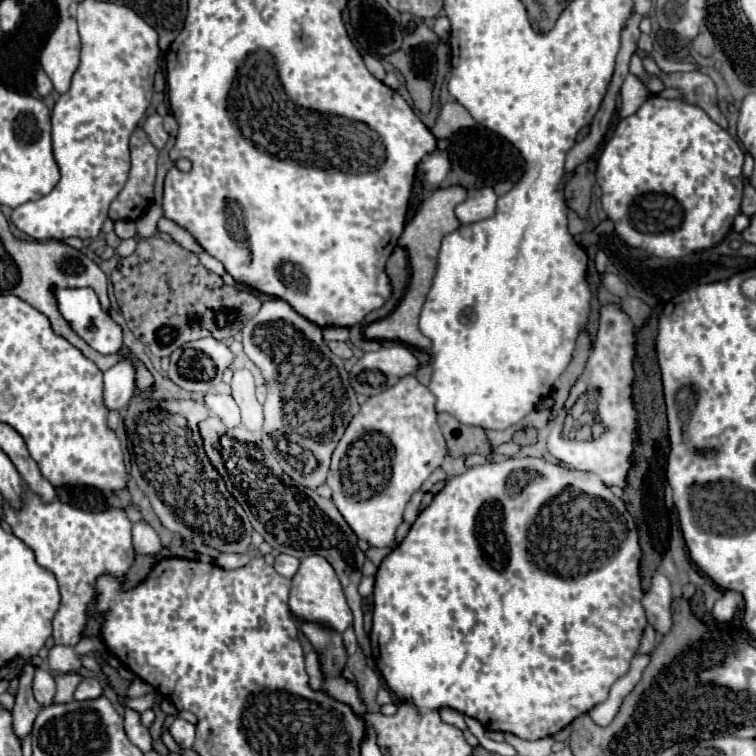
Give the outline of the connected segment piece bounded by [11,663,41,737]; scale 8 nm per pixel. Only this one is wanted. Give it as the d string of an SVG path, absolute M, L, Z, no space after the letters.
M25 663L19 675L19 693L15 699L15 707L13 707L13 717L15 717L15 733L19 733L19 737L25 737L31 727L33 721L37 717L37 713L41 711L41 705L35 701L33 697L33 675L35 675L35 665L33 663Z

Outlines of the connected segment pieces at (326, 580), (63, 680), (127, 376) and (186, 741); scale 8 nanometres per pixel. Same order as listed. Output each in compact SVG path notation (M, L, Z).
M311 555L311 557L301 559L299 571L295 573L293 583L291 583L289 607L291 607L291 613L295 617L305 619L305 621L329 623L339 633L343 633L353 623L353 613L347 605L339 577L337 577L335 569L331 567L331 563L325 557L319 557L319 555Z
M63 673L55 677L57 683L57 695L55 695L55 703L67 703L73 701L73 693L77 689L77 685L81 683L83 675L81 673Z
M123 357L119 363L107 369L103 373L103 381L105 381L107 409L123 409L129 403L135 385L135 367L131 359Z
M175 717L173 725L169 727L169 733L173 735L173 739L177 741L177 745L181 745L183 749L191 749L195 743L195 725L187 723L181 717Z

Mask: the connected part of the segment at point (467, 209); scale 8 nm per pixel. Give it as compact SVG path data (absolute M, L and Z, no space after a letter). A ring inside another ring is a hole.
M493 187L469 191L469 197L455 207L455 215L463 225L489 219L495 215L495 211L497 211L497 193L493 191Z

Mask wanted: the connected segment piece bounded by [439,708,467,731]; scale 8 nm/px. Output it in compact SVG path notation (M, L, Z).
M442 708L439 710L443 722L451 724L464 731L467 729L465 724L465 716L456 710L450 708Z

